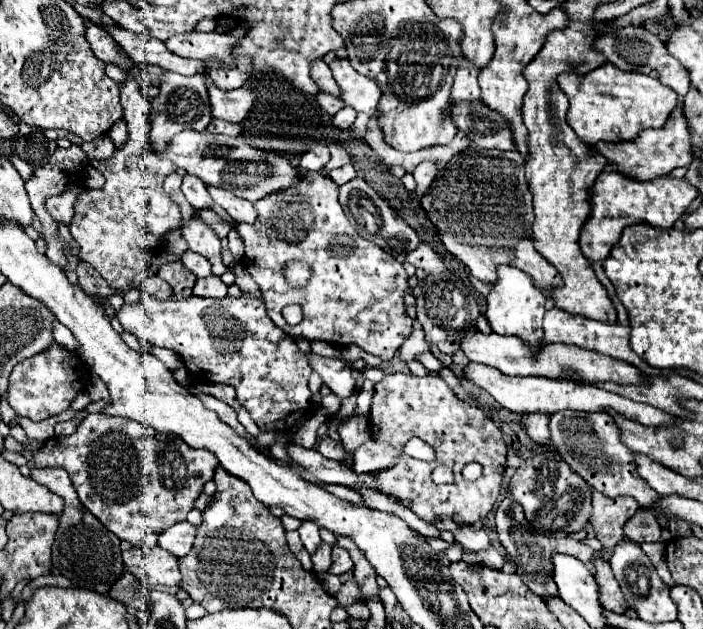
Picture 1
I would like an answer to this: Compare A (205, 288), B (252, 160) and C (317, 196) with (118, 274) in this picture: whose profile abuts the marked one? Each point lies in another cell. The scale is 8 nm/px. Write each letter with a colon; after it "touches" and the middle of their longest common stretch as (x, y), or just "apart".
A: apart
B: touches (168, 159)
C: apart

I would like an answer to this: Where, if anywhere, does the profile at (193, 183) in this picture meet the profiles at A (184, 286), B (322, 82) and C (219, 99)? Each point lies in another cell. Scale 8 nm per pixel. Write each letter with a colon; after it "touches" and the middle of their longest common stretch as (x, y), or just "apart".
A: apart
B: apart
C: apart

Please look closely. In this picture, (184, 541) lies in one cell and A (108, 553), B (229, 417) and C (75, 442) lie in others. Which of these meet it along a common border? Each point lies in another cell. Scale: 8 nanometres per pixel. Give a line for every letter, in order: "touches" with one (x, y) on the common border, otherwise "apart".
A: apart
B: apart
C: touches (168, 528)

